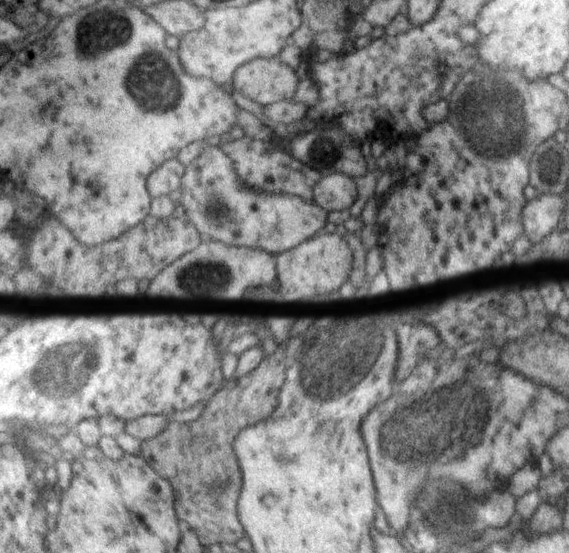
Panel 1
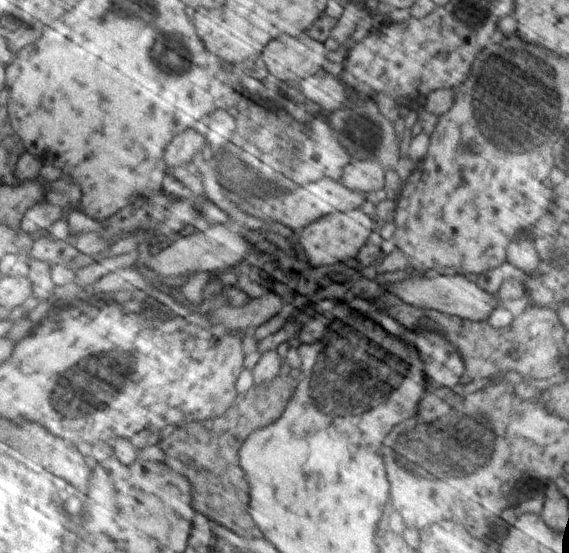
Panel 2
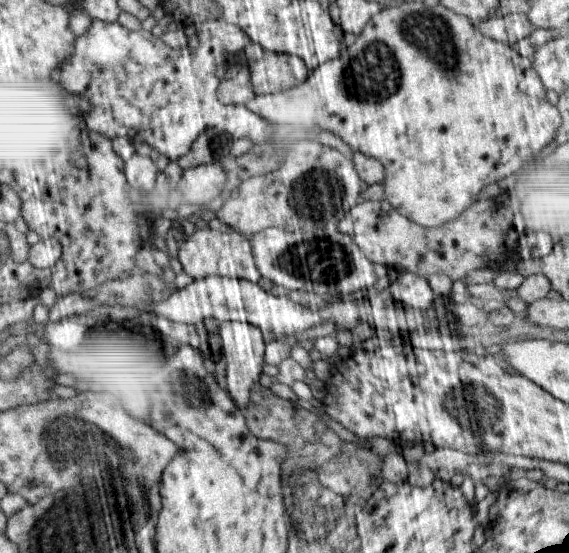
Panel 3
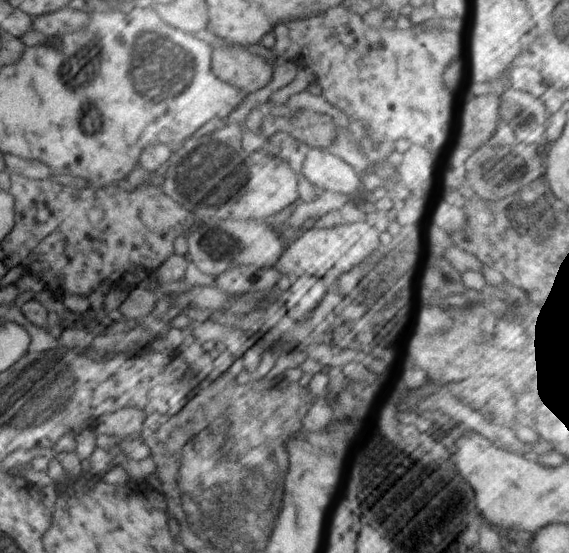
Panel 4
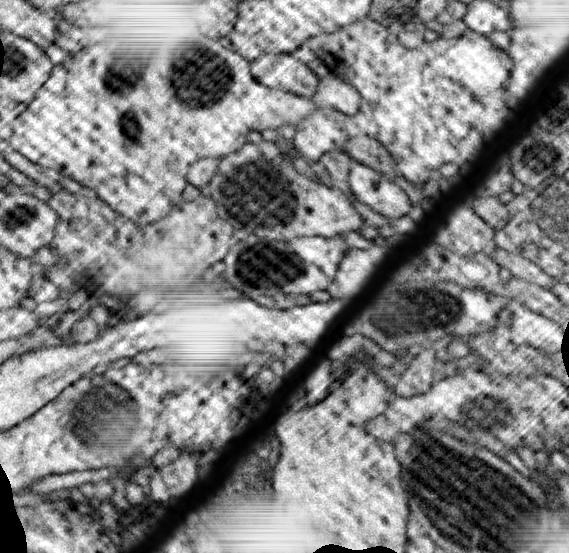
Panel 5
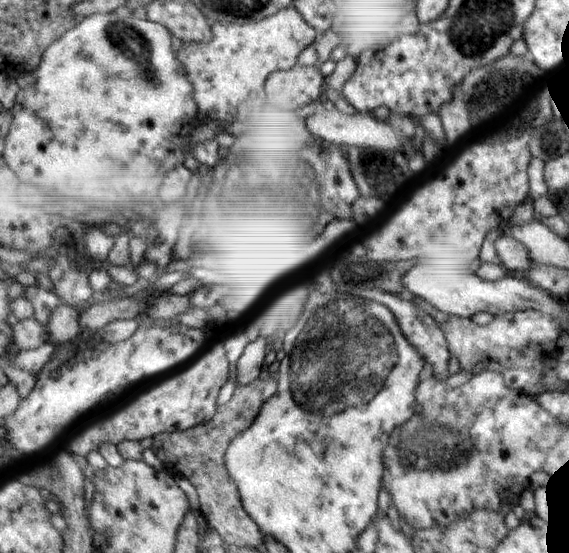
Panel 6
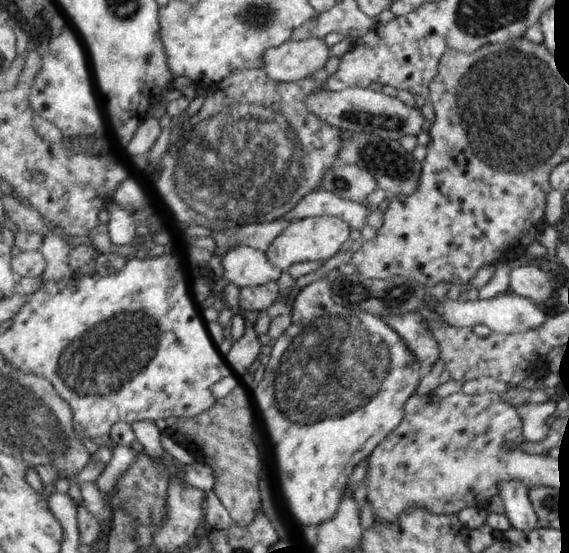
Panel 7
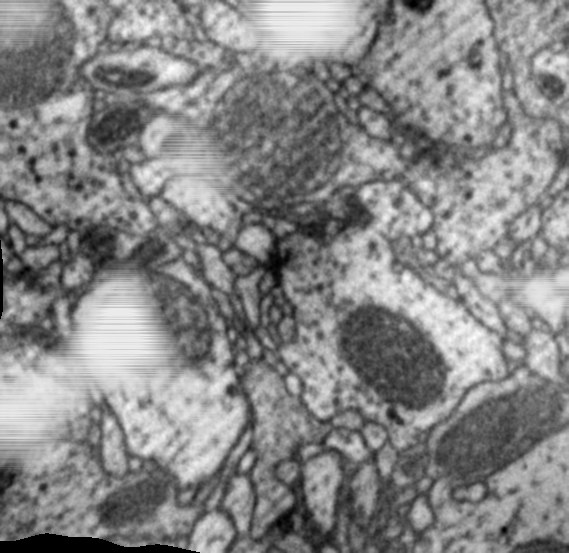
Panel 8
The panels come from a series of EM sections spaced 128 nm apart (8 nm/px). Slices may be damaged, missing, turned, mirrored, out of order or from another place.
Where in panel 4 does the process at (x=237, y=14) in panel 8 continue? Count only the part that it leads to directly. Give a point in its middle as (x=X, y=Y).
(x=248, y=71)

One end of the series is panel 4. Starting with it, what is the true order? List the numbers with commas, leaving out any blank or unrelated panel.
4, 5, 3, 1, 2, 6, 7, 8

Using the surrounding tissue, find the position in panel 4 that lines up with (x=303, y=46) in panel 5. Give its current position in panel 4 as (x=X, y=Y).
(x=277, y=35)

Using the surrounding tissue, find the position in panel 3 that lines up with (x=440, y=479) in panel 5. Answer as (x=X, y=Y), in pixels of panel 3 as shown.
(x=124, y=505)

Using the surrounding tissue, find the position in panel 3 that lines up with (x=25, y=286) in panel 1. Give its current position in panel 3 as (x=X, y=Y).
(x=500, y=262)

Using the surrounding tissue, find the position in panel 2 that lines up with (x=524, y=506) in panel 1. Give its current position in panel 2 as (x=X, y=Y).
(x=530, y=520)

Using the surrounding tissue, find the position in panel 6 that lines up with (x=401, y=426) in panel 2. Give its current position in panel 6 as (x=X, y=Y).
(x=384, y=426)

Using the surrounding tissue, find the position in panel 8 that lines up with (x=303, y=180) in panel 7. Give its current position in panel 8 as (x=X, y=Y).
(x=213, y=146)

